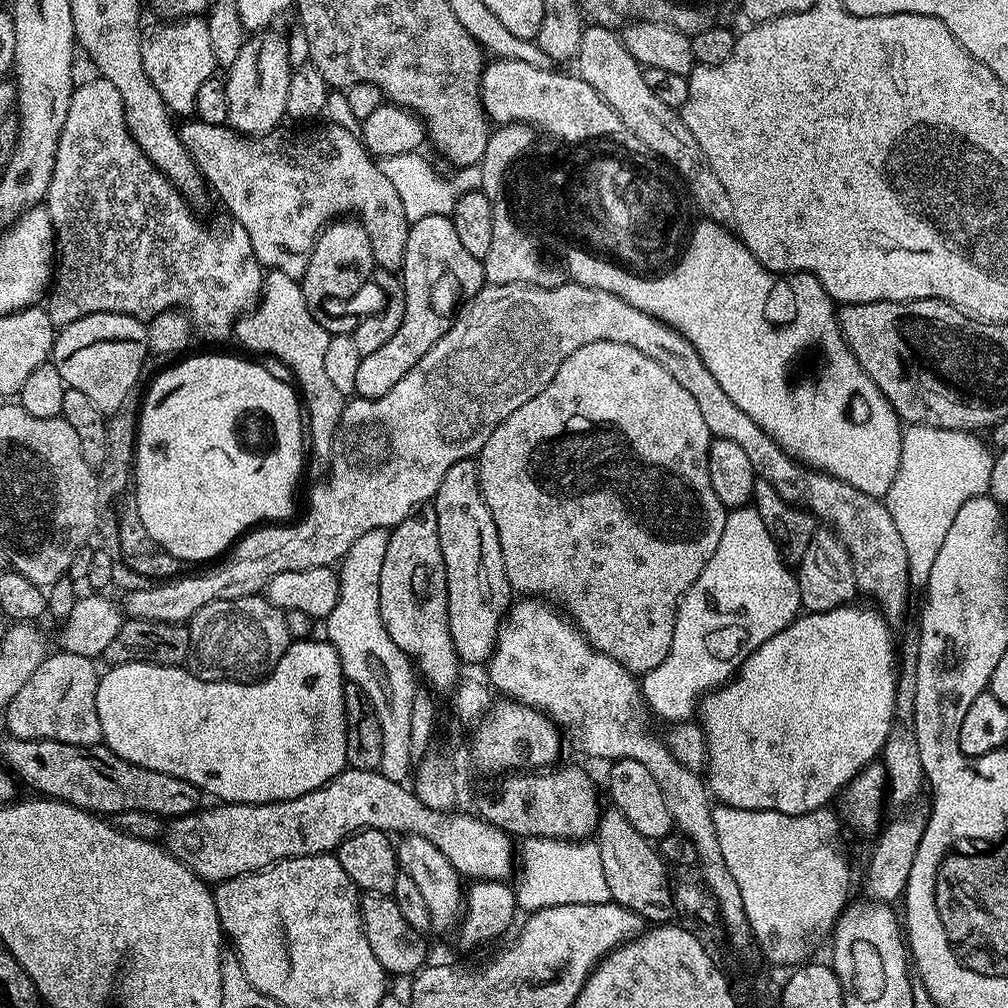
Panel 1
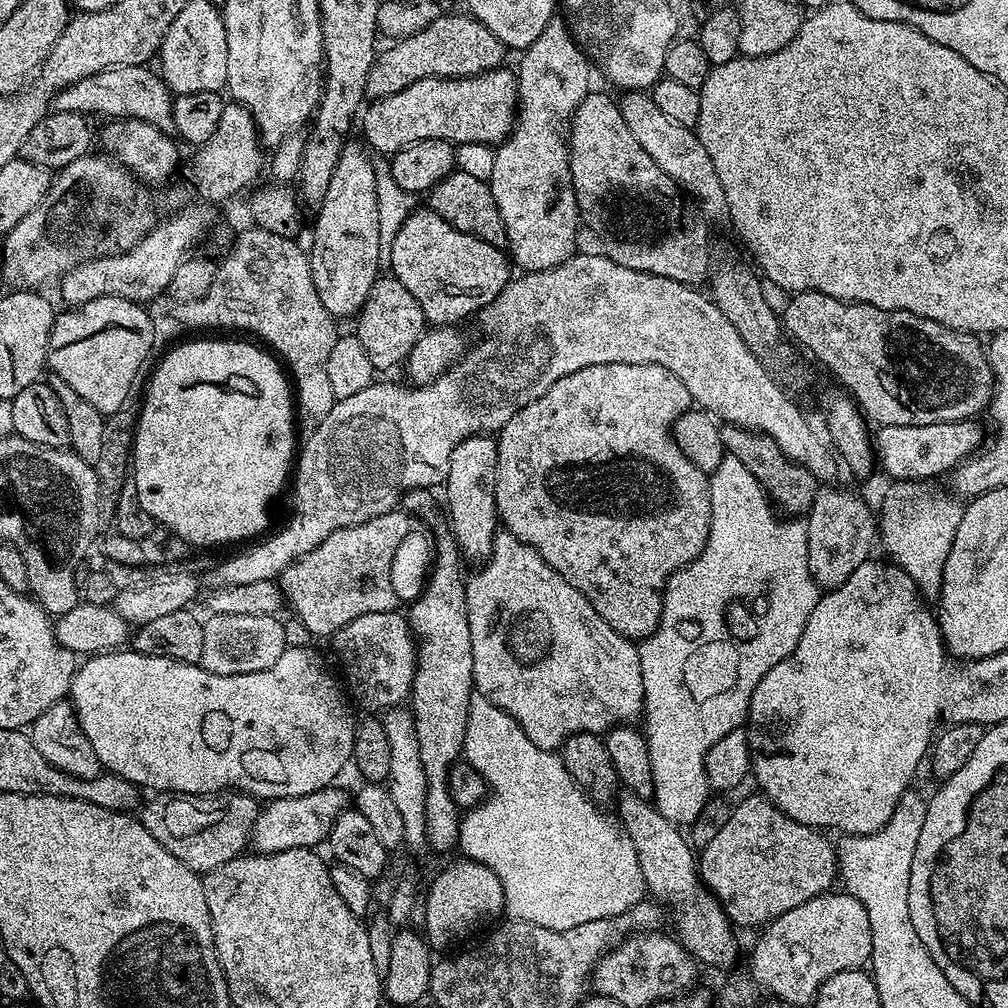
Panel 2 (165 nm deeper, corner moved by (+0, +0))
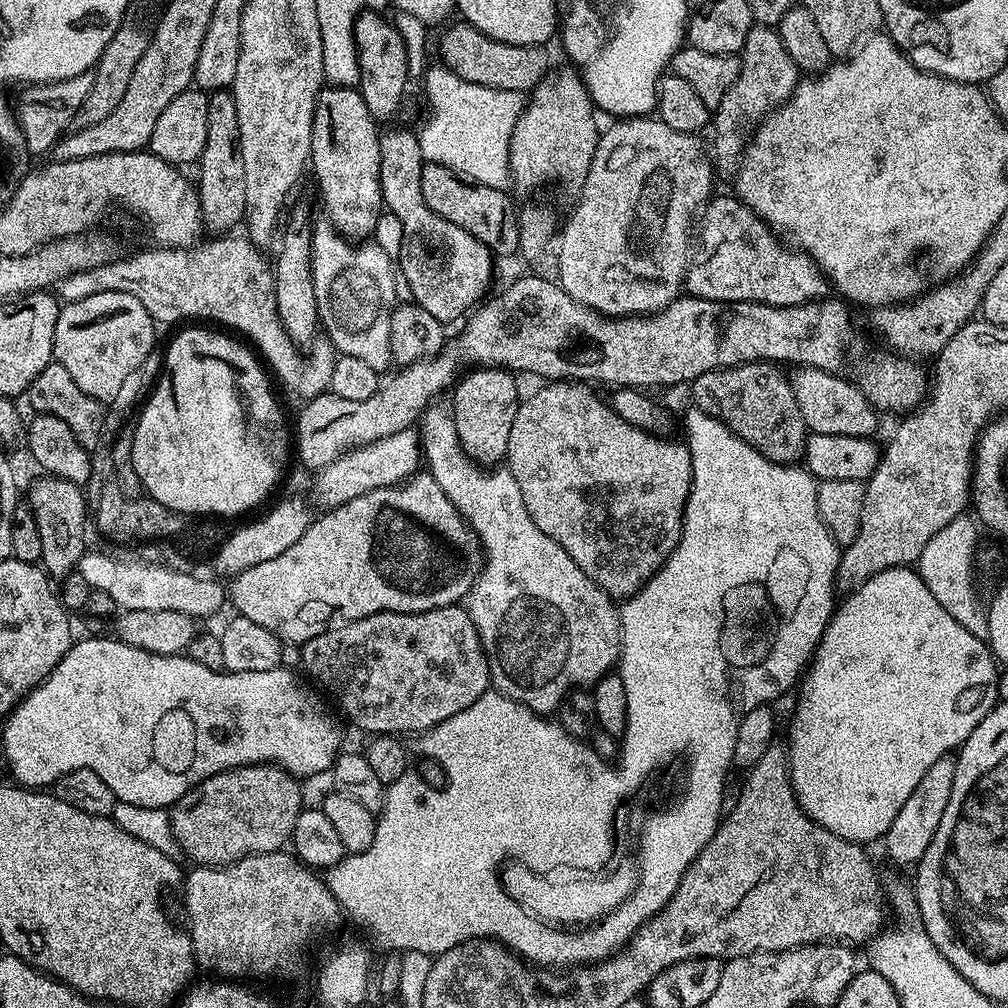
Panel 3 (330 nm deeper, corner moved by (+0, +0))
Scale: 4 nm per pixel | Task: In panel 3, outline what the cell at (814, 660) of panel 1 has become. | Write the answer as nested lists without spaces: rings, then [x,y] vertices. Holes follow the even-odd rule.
[[[912,566],[902,568],[891,568],[890,570],[882,570],[878,574],[871,576],[868,581],[860,585],[859,588],[853,588],[847,593],[848,596],[844,602],[833,611],[832,618],[829,620],[826,630],[822,634],[819,646],[816,647],[815,653],[810,661],[810,667],[807,669],[806,675],[803,677],[802,683],[799,685],[798,693],[800,697],[796,700],[796,713],[792,716],[792,721],[788,724],[788,748],[786,747],[786,763],[791,779],[794,781],[793,790],[796,795],[796,801],[800,803],[800,809],[805,812],[818,826],[822,826],[826,830],[830,830],[838,838],[848,840],[851,844],[868,846],[871,840],[879,841],[890,830],[890,822],[894,822],[894,818],[898,818],[898,810],[902,810],[902,806],[906,802],[906,798],[910,798],[910,794],[914,794],[914,786],[918,786],[918,782],[922,782],[922,774],[926,774],[926,770],[930,770],[930,766],[934,766],[934,762],[938,762],[938,758],[955,753],[960,745],[966,742],[966,738],[970,738],[970,734],[974,730],[974,726],[978,726],[978,722],[982,722],[982,718],[986,718],[986,714],[990,714],[990,710],[997,703],[996,681],[998,679],[998,661],[992,654],[991,648],[983,639],[975,637],[966,627],[960,626],[954,618],[950,618],[945,607],[930,594],[929,587],[926,586],[920,577],[917,569]]]

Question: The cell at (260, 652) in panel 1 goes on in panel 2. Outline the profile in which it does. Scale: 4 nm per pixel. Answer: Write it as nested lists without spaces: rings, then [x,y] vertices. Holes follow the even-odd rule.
[[[211,614],[204,620],[200,667],[210,674],[254,674],[274,666],[288,647],[283,623],[276,616],[258,614]]]

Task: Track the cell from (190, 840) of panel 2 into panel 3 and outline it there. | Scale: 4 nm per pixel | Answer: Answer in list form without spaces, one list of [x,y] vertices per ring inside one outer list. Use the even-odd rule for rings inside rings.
[[[247,764],[206,778],[198,787],[191,788],[168,812],[177,849],[200,866],[223,866],[247,856],[281,851],[291,841],[294,822],[298,822],[298,814],[306,804],[300,793],[300,784],[297,777],[276,764]]]

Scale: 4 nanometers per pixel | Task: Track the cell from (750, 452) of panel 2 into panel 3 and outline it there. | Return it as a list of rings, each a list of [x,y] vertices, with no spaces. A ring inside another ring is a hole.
[[[757,362],[739,364],[737,368],[719,368],[691,381],[690,388],[691,403],[695,407],[718,418],[718,422],[738,434],[742,442],[770,458],[770,462],[795,465],[803,461],[810,433],[804,425],[802,410],[798,410],[789,373],[783,367],[772,362]]]

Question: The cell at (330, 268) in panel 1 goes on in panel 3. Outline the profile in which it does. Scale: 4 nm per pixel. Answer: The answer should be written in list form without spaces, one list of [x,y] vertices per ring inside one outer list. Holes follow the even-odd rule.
[[[325,86],[321,88],[318,98],[316,99],[316,109],[314,110],[314,122],[312,123],[312,154],[310,157],[310,172],[316,175],[316,180],[320,183],[320,196],[324,199],[324,206],[328,210],[326,212],[327,219],[331,220],[336,231],[341,236],[347,236],[349,241],[364,242],[373,235],[375,227],[378,226],[378,220],[384,208],[384,195],[382,194],[382,186],[380,185],[380,137],[381,129],[376,129],[378,122],[370,114],[370,110],[366,106],[366,102],[362,98],[362,94],[356,88],[338,88],[335,86]]]

